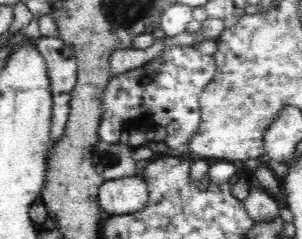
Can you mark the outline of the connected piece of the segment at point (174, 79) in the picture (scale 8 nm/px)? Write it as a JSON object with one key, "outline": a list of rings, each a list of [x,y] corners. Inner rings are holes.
{"outline":[[[192,45],[166,48],[160,58],[154,58],[139,68],[124,74],[110,75],[109,87],[104,90],[101,106],[104,116],[101,118],[98,135],[100,140],[109,144],[118,144],[122,132],[133,127],[144,128],[146,132],[156,127],[166,130],[165,144],[181,156],[192,156],[186,151],[186,142],[198,131],[202,122],[199,112],[198,96],[215,76],[215,59],[201,54]]]}

